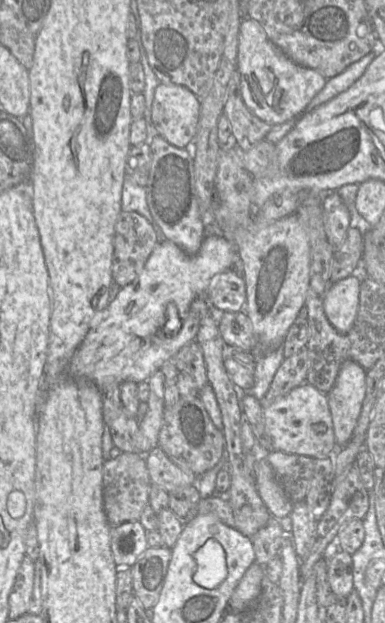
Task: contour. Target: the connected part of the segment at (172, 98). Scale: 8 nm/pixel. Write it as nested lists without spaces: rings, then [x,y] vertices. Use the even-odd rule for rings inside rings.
[[[159,83],[151,108],[154,132],[178,148],[187,147],[197,133],[200,102],[186,86]]]

